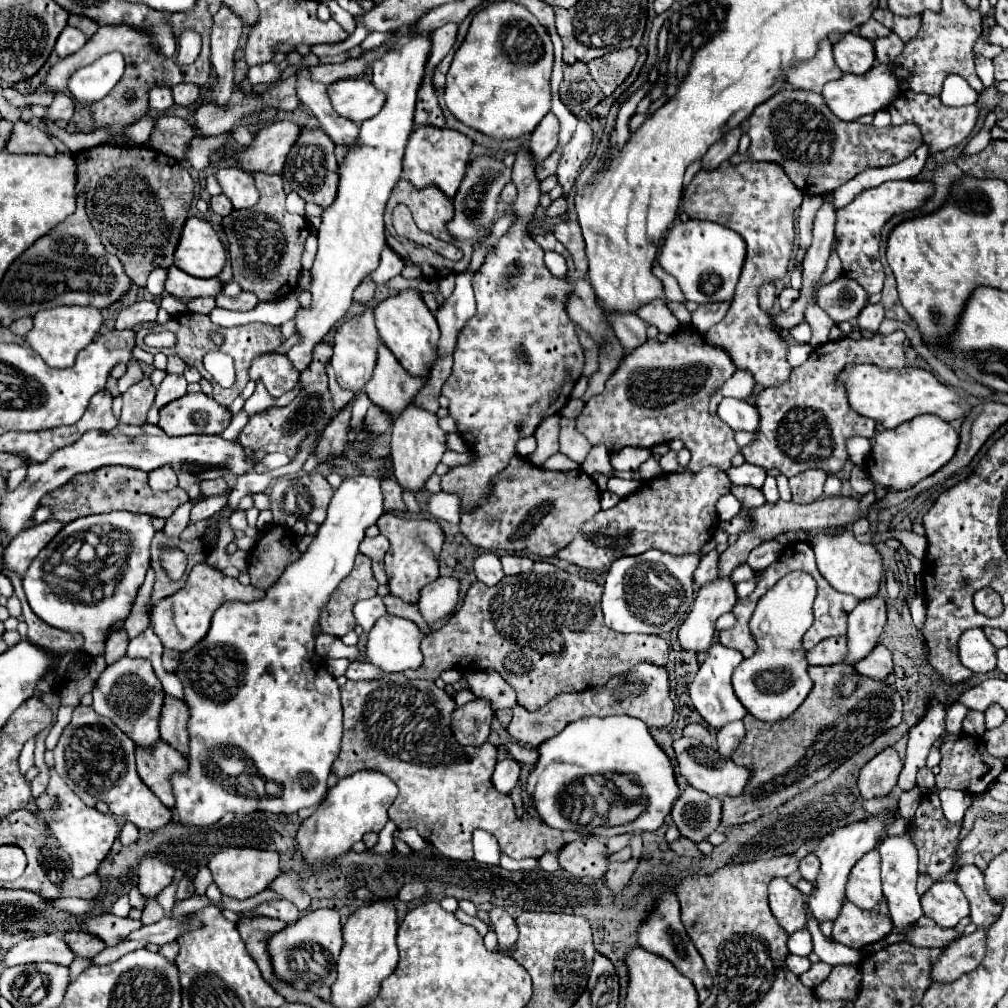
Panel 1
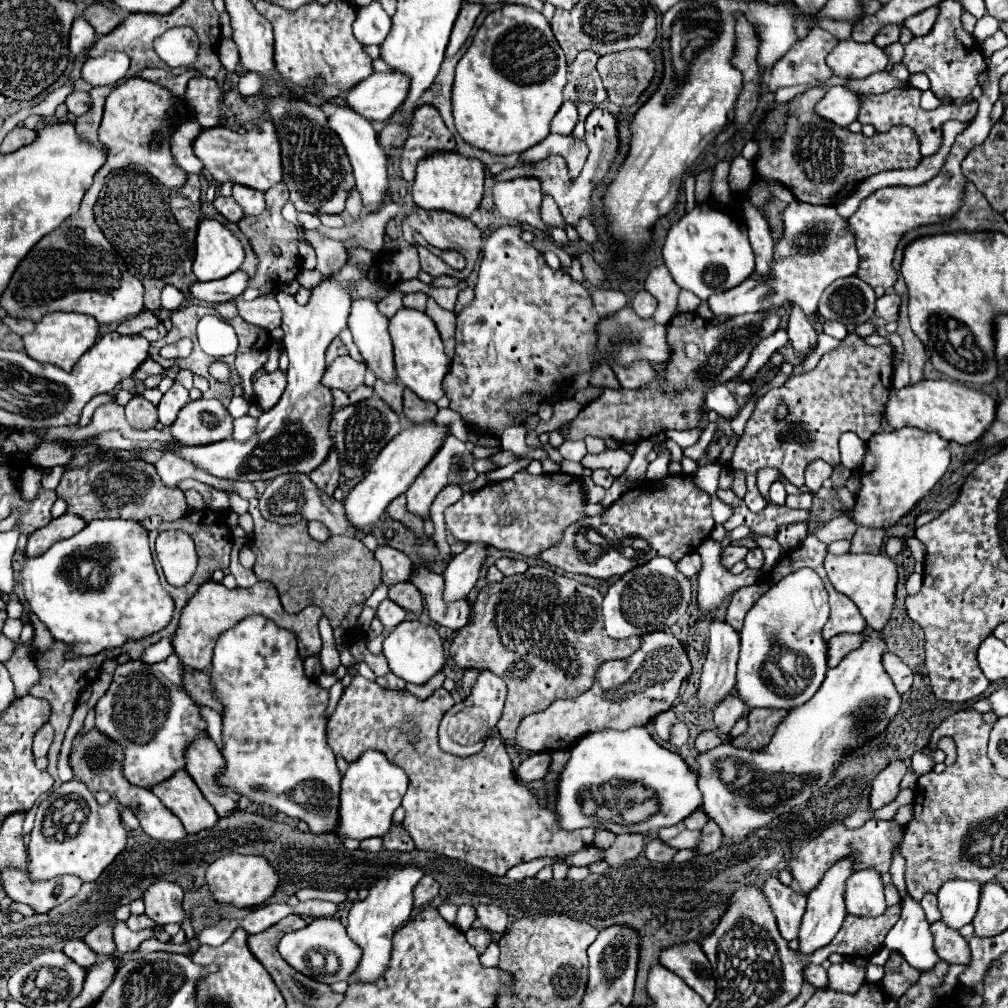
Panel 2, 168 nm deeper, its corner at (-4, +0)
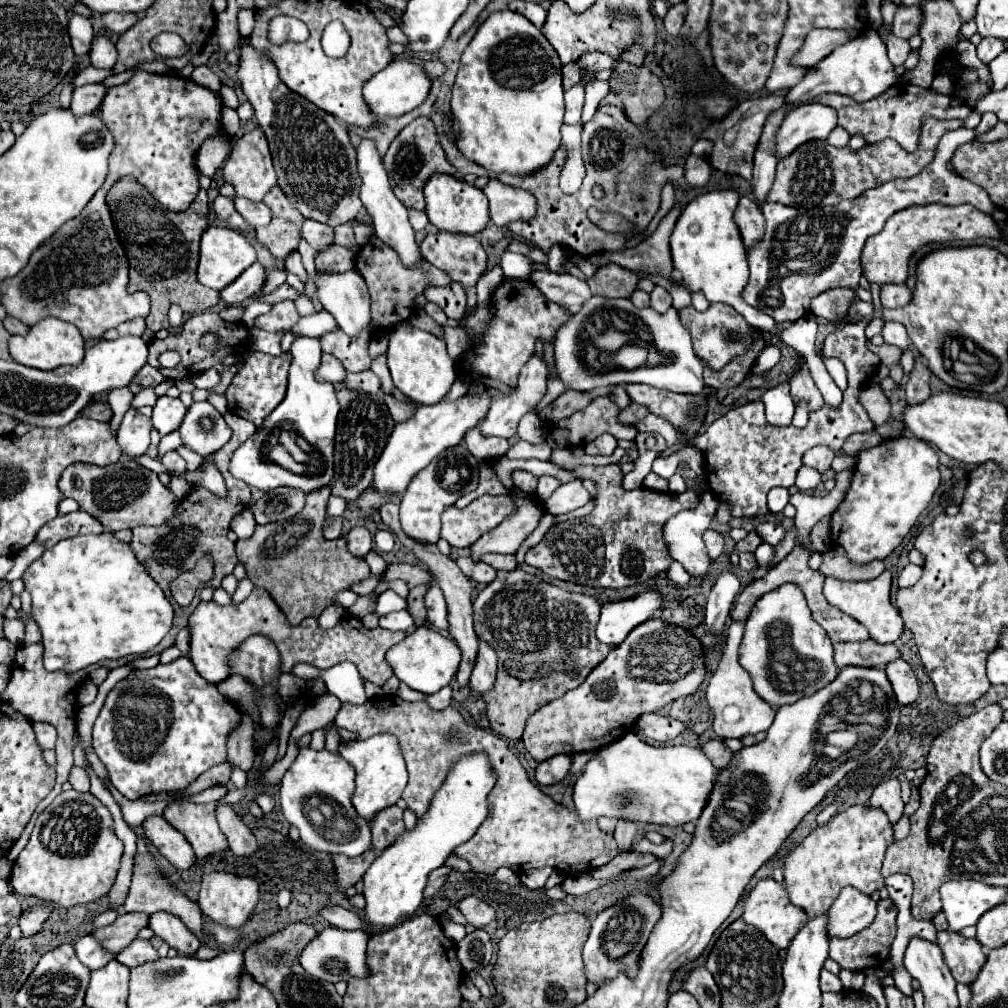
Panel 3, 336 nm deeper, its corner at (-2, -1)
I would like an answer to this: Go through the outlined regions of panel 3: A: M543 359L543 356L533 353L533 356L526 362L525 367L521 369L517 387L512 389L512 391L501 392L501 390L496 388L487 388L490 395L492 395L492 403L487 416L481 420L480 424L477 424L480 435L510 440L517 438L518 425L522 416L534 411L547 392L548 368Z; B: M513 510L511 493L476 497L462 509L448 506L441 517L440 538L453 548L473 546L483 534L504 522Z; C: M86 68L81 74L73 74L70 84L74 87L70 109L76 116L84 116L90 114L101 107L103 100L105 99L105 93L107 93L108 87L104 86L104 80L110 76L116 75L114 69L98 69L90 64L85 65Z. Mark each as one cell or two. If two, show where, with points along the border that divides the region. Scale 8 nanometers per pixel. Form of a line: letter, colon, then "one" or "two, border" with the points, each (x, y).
A: one
B: one
C: two, border (103, 83), (90, 82), (74, 87)

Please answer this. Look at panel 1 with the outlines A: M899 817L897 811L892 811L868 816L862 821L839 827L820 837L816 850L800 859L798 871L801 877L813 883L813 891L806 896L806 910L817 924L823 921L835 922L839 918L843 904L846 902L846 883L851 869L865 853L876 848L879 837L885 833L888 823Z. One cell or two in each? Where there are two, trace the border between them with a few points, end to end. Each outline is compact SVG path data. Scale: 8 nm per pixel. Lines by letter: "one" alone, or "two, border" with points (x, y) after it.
A: two, border (814, 852), (818, 858), (819, 867), (815, 880), (812, 882)

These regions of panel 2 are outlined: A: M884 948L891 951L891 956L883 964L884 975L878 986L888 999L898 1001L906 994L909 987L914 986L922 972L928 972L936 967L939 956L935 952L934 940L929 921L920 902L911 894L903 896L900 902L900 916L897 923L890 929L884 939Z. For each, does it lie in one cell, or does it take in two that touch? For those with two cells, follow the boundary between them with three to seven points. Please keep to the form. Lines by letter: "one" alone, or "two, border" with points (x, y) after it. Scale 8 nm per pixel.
A: two, border (891, 952), (896, 950), (921, 972)

